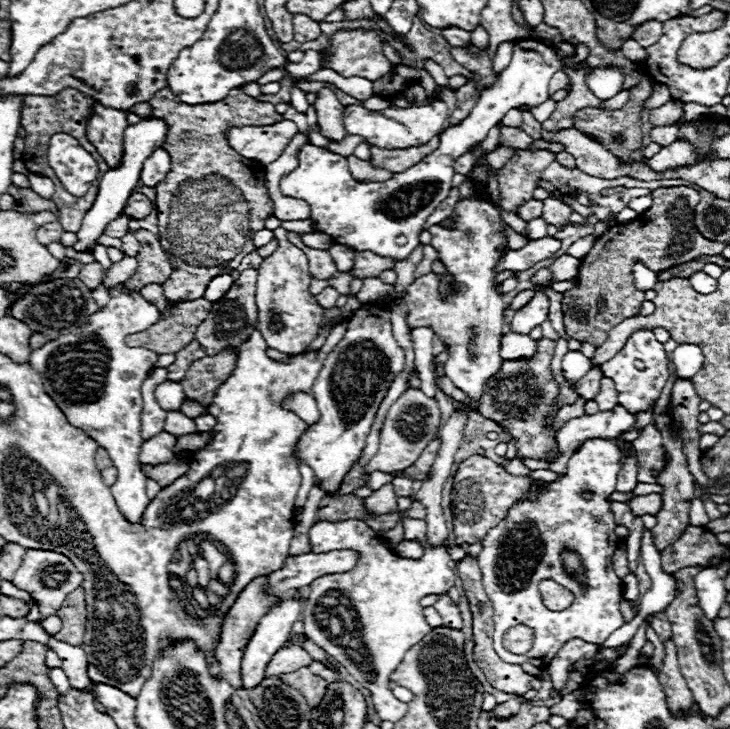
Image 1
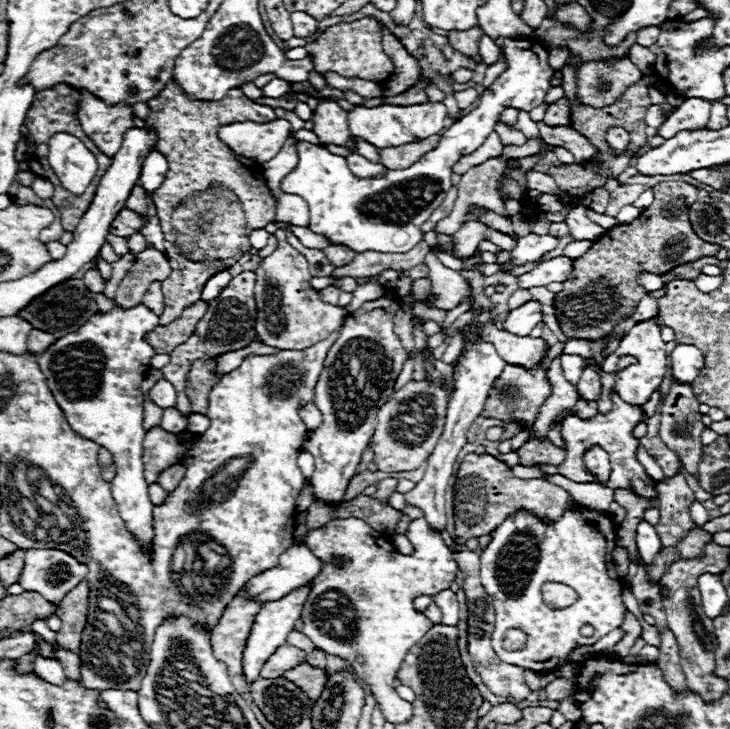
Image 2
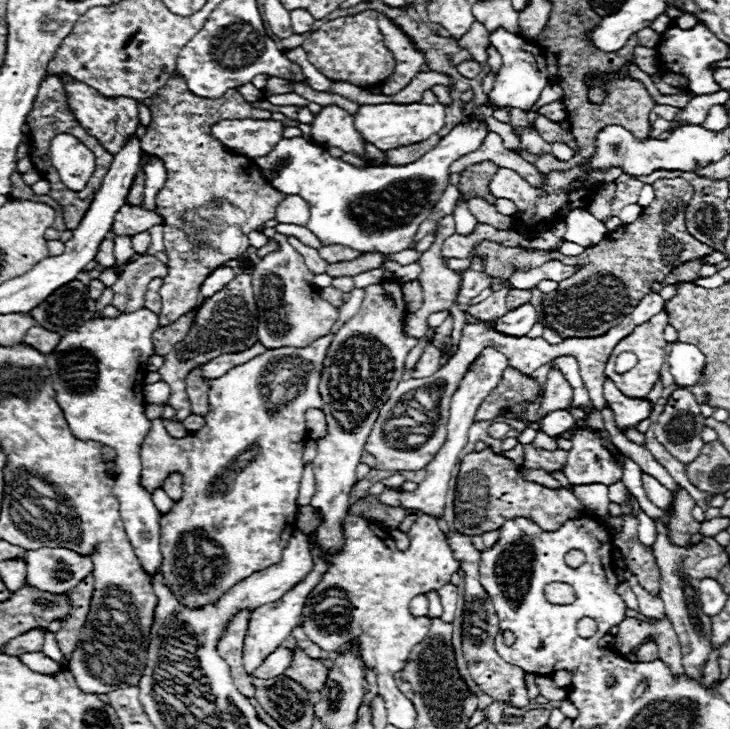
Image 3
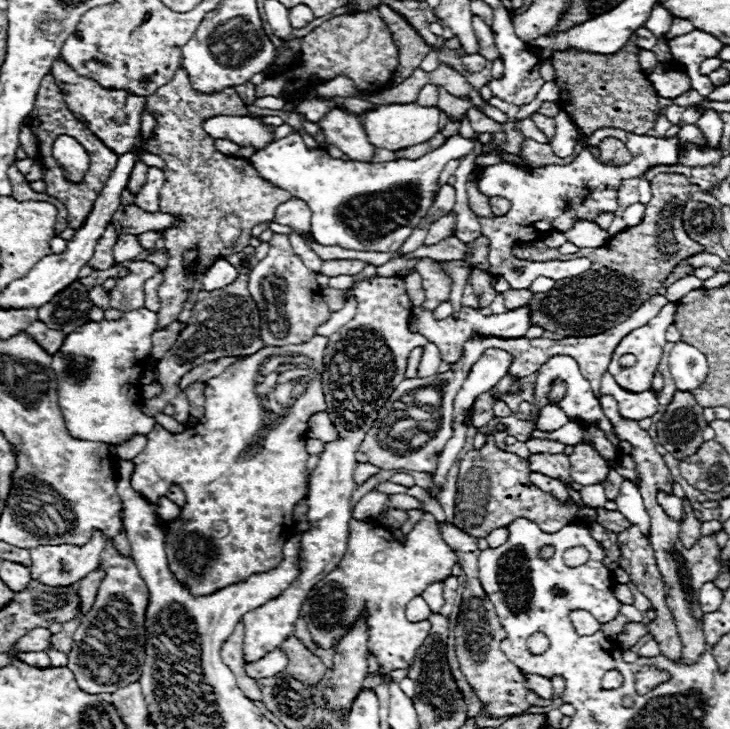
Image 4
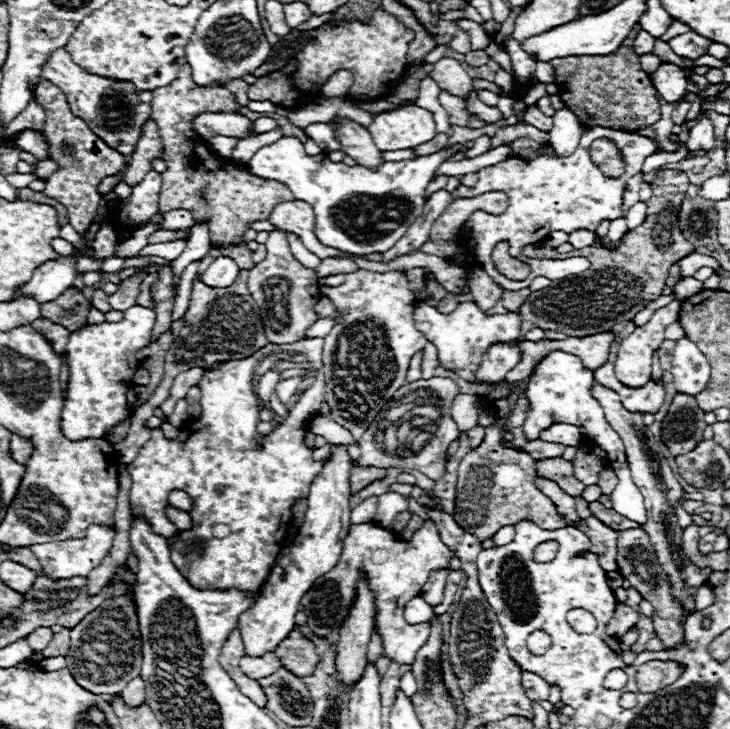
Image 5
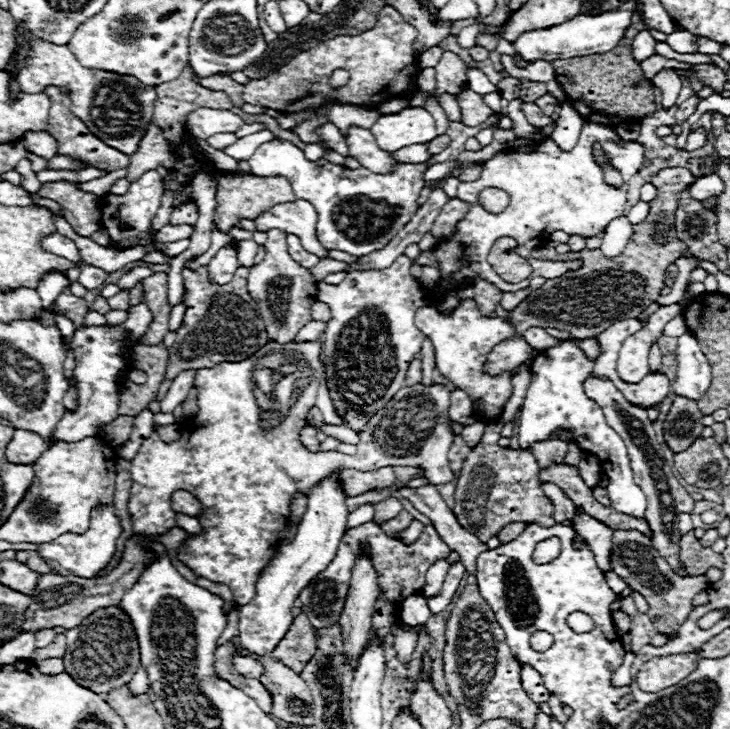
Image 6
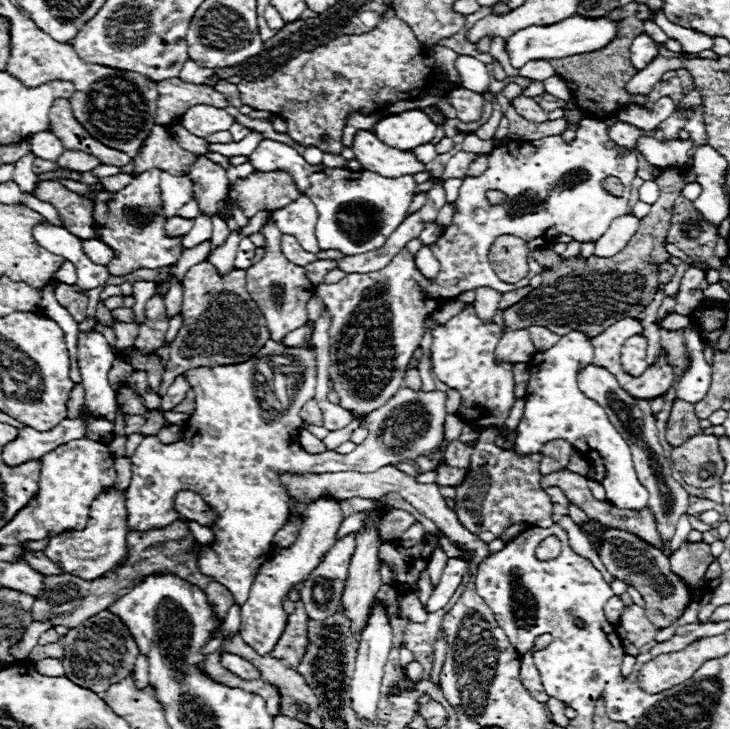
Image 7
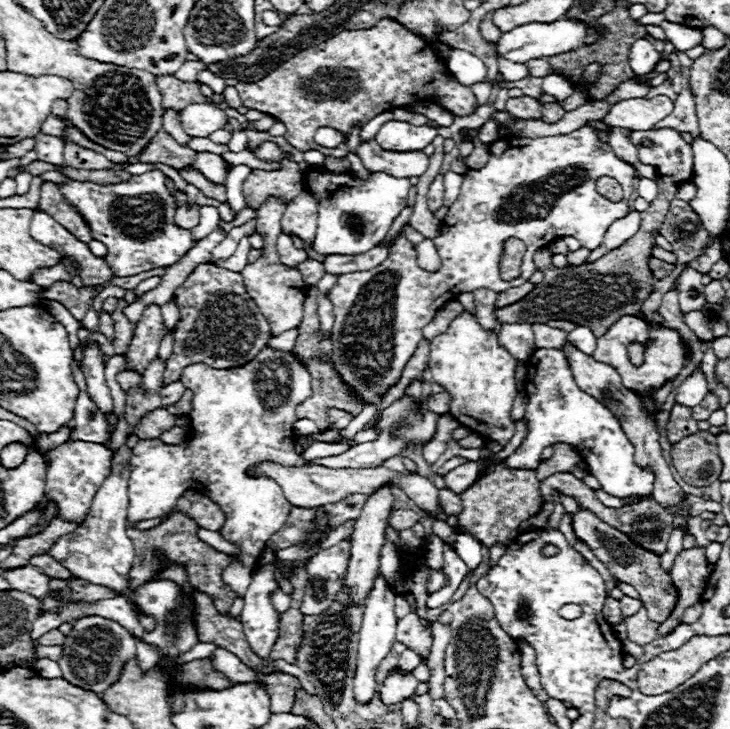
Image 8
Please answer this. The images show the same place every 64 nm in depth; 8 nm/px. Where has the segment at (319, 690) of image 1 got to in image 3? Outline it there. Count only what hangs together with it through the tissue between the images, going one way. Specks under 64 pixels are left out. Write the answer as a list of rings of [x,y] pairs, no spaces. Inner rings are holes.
[[[290,644],[290,650],[294,656],[292,666],[288,666],[288,670],[284,674],[288,678],[294,678],[308,692],[318,692],[326,682],[328,668],[320,660],[314,660],[308,654],[304,654],[296,644]]]

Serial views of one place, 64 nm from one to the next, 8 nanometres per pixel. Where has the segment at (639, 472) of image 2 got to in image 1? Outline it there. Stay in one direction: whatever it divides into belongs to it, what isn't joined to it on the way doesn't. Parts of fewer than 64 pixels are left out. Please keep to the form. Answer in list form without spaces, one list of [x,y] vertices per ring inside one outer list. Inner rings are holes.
[[[620,404],[610,412],[598,412],[592,416],[568,420],[556,434],[560,456],[556,462],[550,462],[552,472],[564,474],[570,456],[580,448],[580,442],[584,442],[584,438],[612,438],[612,442],[626,442],[622,434],[634,428],[634,424],[636,416],[628,414],[628,410],[624,410]],[[632,448],[630,456],[626,460],[622,460],[622,468],[618,474],[618,492],[632,492],[638,484],[638,458],[636,458],[636,450]]]

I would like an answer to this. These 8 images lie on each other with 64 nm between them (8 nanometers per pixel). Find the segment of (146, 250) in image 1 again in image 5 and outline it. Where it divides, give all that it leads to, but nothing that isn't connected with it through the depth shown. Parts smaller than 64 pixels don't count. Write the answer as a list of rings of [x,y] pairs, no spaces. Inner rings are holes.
[[[132,276],[124,282],[118,284],[118,292],[110,296],[110,306],[114,310],[128,310],[130,306],[136,306],[136,296],[138,296],[138,288],[140,288],[140,282],[142,282],[144,276]]]

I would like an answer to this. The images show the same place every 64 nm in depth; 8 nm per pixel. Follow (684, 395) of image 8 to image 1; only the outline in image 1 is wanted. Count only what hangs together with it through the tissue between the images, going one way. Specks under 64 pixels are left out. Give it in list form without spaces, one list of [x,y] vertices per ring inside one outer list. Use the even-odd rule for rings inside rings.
[[[678,344],[670,360],[674,364],[674,374],[684,380],[690,380],[704,366],[704,354],[696,344]]]

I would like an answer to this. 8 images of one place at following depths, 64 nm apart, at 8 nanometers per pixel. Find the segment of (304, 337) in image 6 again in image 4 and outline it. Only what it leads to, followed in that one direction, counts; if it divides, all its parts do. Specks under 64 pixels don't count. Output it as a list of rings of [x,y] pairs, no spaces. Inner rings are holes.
[[[348,300],[342,310],[334,312],[322,326],[316,328],[316,334],[320,334],[320,336],[330,336],[330,334],[336,332],[338,328],[342,328],[342,326],[354,316],[354,312],[356,312],[356,302],[354,302],[354,300]]]

